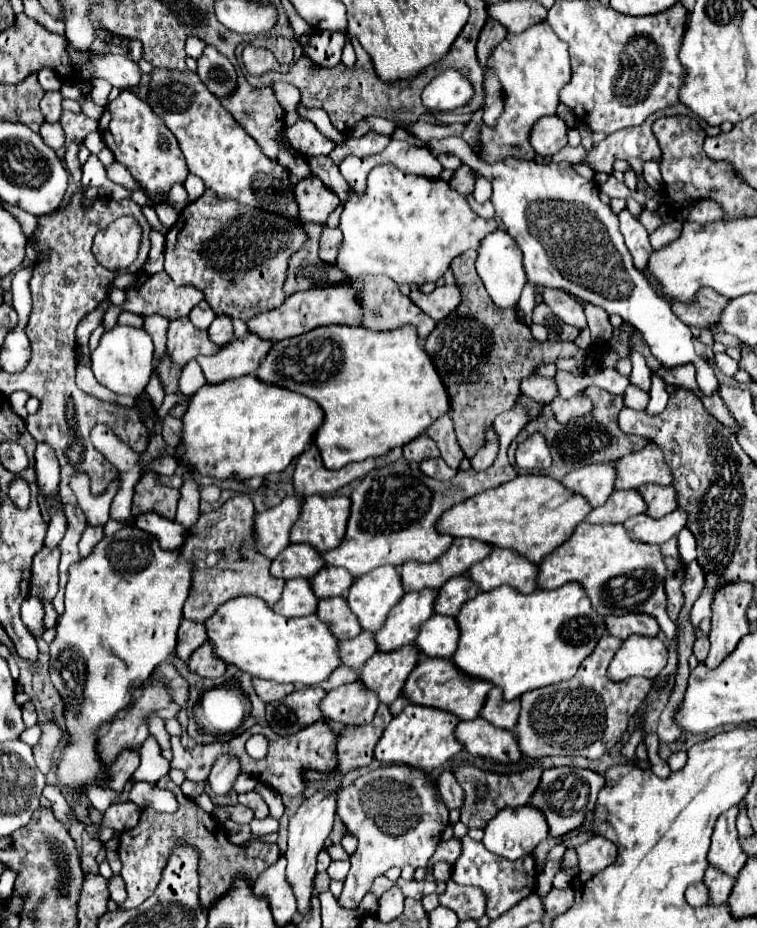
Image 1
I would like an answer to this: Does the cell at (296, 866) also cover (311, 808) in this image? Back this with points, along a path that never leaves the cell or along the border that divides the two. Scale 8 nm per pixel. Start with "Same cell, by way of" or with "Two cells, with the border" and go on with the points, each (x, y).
Same cell, by way of (300, 851)

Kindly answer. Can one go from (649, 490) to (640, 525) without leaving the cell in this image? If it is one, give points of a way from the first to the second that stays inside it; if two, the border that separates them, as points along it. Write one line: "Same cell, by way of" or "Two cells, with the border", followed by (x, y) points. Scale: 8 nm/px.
Two cells, with the border (645, 513), (647, 516), (657, 519), (665, 517), (667, 514), (669, 514), (669, 512), (674, 512), (676, 509), (678, 509)

